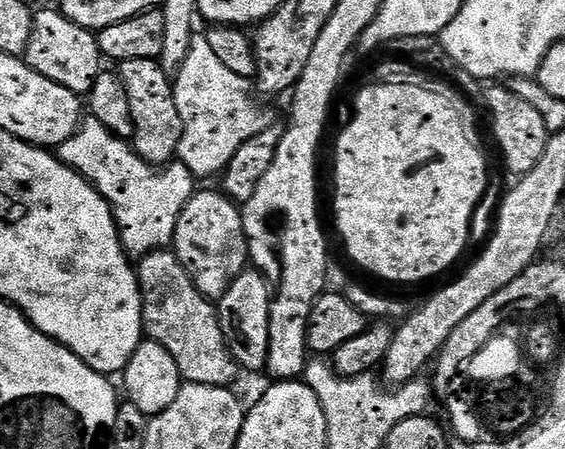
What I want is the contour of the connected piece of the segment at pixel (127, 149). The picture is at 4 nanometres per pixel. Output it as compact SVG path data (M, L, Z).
M93 117L83 118L72 138L57 148L56 154L110 202L127 255L145 257L173 244L178 219L196 190L195 176L181 161L162 170L155 169L136 154L127 140L119 139Z

